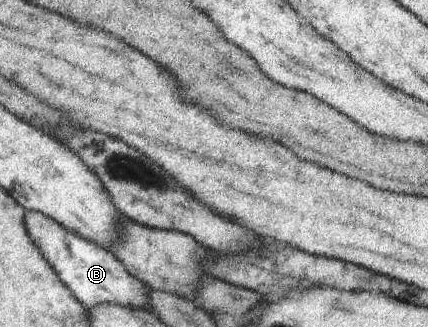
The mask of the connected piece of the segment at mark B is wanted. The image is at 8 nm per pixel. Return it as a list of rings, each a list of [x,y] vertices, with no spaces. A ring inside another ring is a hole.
[[[26,210],[24,221],[30,239],[38,245],[38,249],[52,265],[52,269],[60,275],[66,287],[88,310],[100,303],[118,303],[132,309],[148,308],[150,305],[148,286],[132,273],[128,273],[124,263],[116,259],[116,255],[110,250],[92,243],[90,239],[80,237],[78,233],[66,229],[64,225],[41,212]]]

